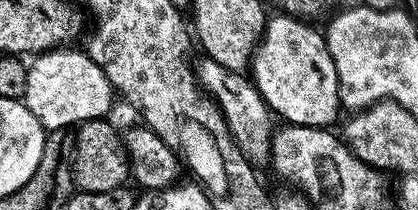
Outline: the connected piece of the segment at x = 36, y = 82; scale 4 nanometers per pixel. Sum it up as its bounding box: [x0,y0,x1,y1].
[22,49,111,132]

